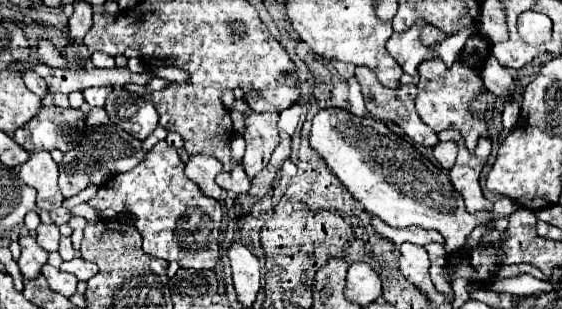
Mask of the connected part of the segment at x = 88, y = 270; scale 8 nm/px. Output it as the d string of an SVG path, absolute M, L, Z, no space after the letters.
M75 257L75 259L71 259L71 261L63 261L63 263L61 263L61 269L63 269L65 273L73 273L79 281L89 281L89 279L99 271L99 267L97 267L95 263L85 261L85 259L81 259L81 257Z

